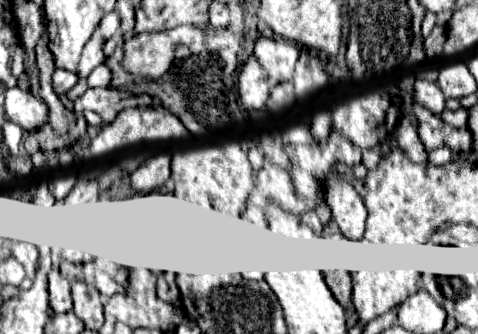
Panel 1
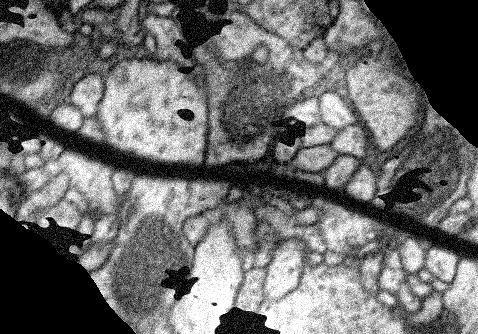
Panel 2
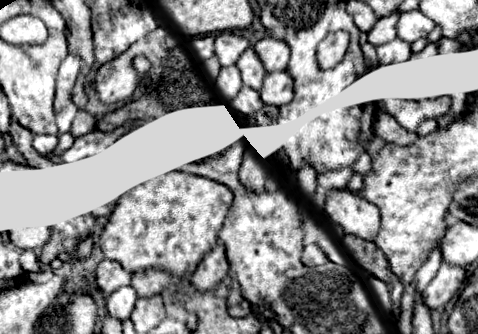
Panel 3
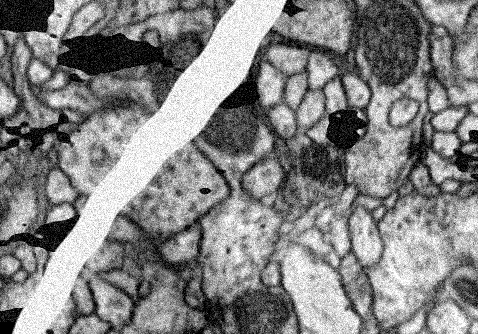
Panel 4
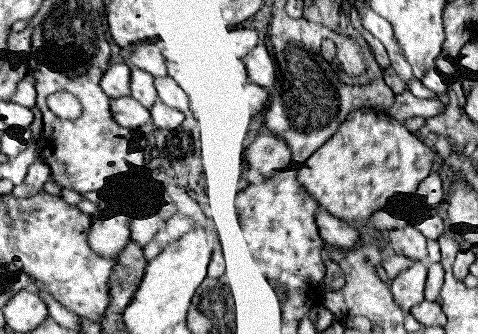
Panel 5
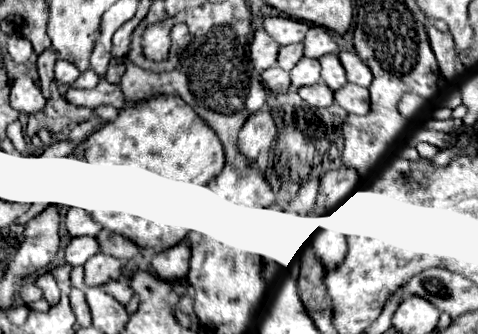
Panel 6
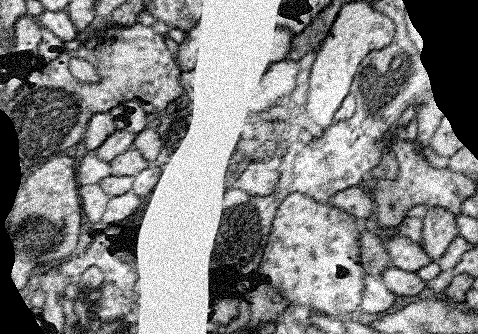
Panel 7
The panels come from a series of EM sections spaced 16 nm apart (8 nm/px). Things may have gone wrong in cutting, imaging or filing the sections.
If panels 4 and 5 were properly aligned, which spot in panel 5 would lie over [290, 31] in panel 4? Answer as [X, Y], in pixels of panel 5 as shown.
[233, 16]

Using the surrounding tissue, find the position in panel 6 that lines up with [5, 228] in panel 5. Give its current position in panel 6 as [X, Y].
[430, 190]

